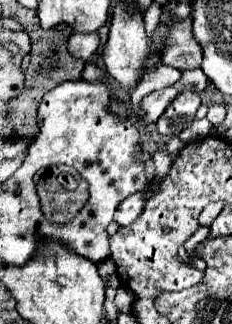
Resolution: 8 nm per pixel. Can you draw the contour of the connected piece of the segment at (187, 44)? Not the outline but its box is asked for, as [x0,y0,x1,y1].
[160,20,202,72]

